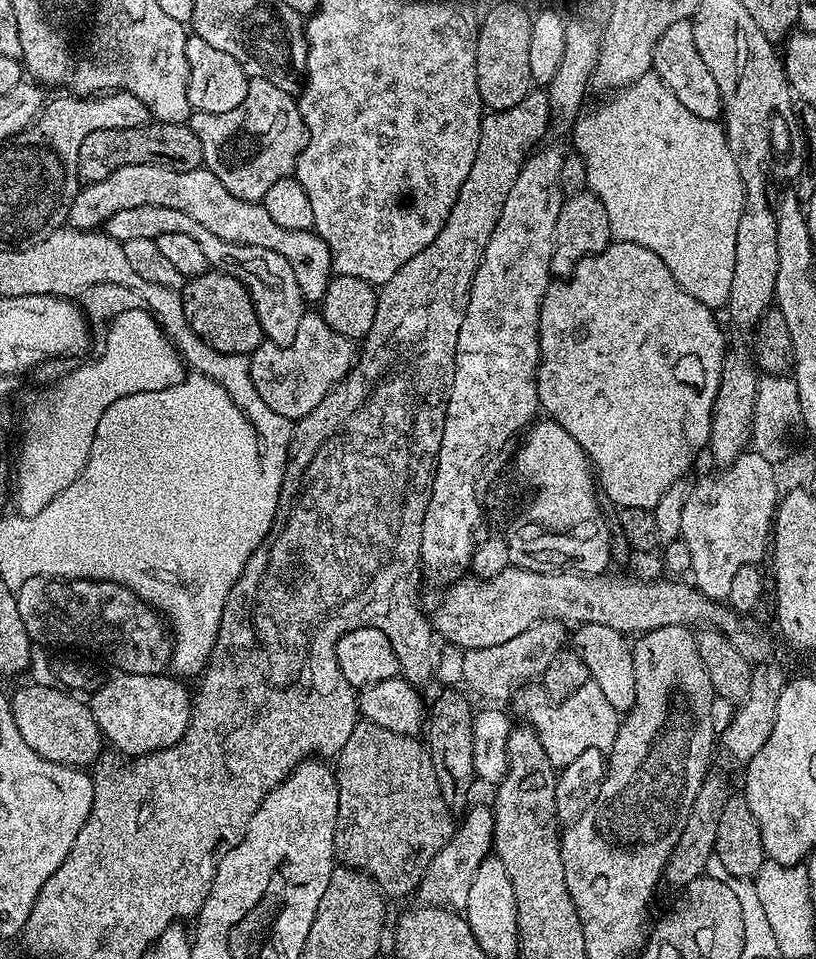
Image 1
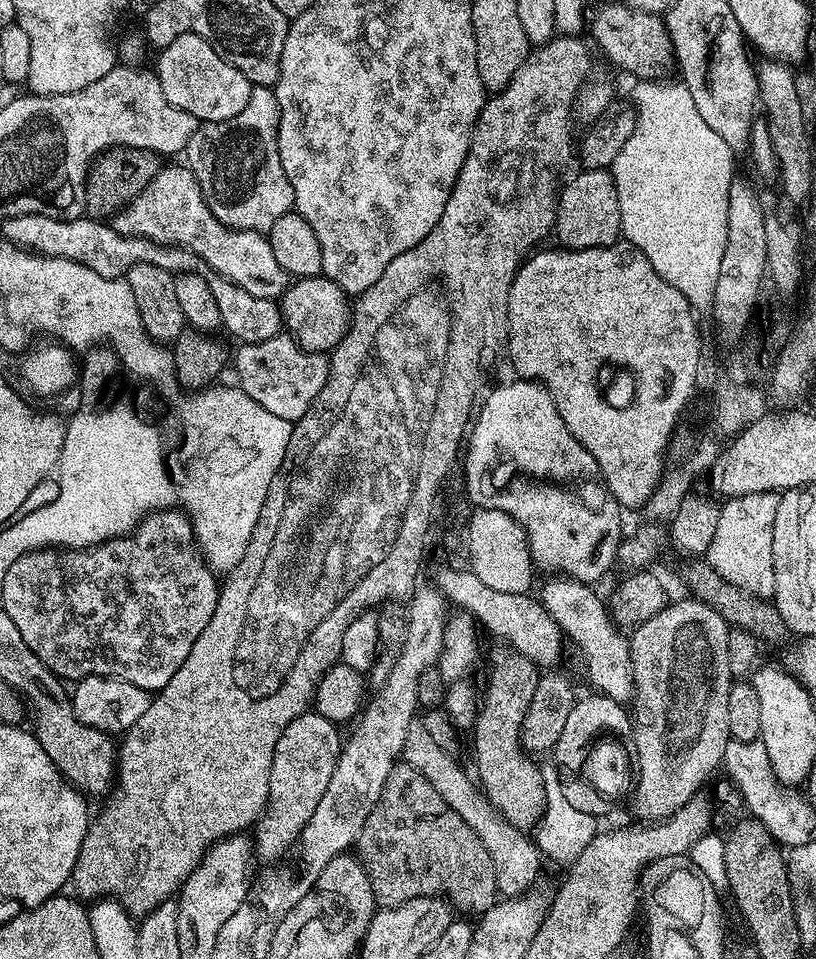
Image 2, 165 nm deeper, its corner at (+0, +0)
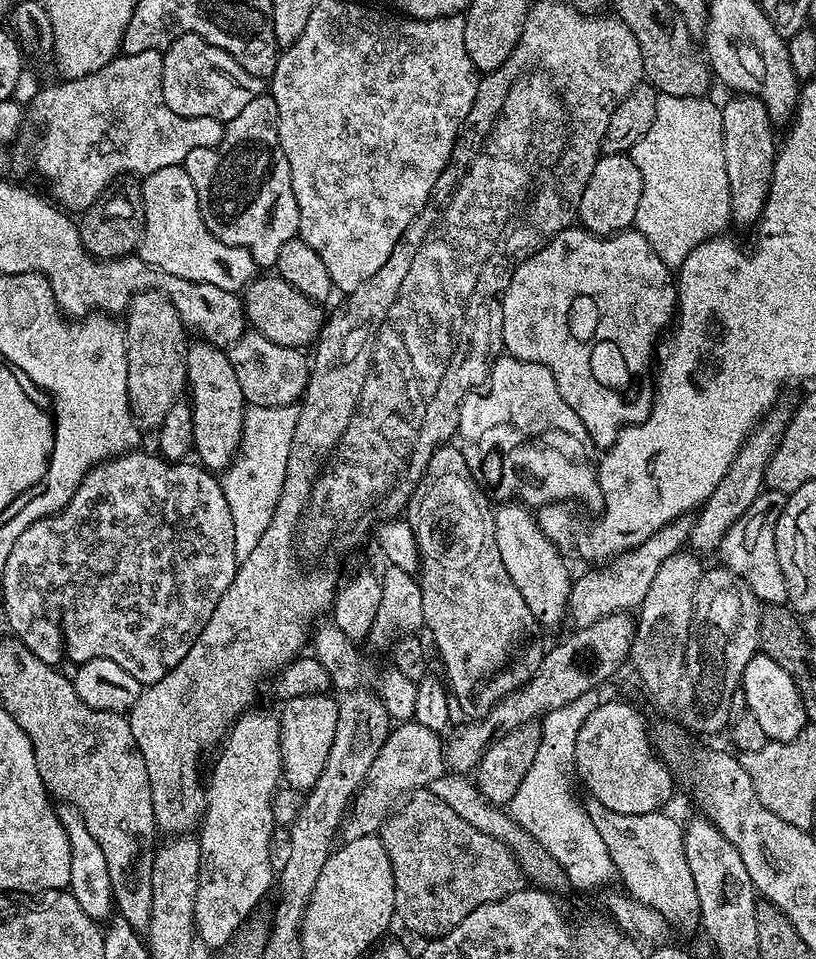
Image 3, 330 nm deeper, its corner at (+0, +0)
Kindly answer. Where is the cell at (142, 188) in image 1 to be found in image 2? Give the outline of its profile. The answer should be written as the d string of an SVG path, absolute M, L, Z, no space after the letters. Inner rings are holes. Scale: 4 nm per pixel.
M187 166L161 167L160 173L149 182L146 190L142 190L142 194L135 196L111 217L110 223L123 236L142 236L160 243L190 248L218 274L242 286L246 294L254 294L254 298L279 301L289 286L289 274L274 259L274 250L270 250L267 235L228 228L218 222Z

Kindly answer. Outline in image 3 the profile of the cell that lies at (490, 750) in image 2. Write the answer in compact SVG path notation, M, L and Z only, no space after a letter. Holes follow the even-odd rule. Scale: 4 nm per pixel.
M449 442L434 450L406 509L406 519L410 529L416 532L420 552L418 579L422 590L424 628L432 635L436 652L444 663L447 687L455 703L457 700L464 707L468 718L490 711L503 696L523 686L544 661L546 651L545 645L540 645L541 624L534 614L530 614L526 598L518 594L518 586L514 586L510 574L506 574L502 554L498 554L496 521L479 491L481 489L474 483L463 452L455 443Z

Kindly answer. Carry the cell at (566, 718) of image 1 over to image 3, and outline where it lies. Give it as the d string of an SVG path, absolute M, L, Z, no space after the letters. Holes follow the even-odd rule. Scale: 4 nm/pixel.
M605 699L593 710L590 718L582 722L582 730L578 730L576 739L575 760L576 772L588 787L591 799L602 802L606 810L614 810L618 814L650 814L661 811L665 807L664 803L672 796L674 772L654 751L649 721L644 721L638 709L620 700Z

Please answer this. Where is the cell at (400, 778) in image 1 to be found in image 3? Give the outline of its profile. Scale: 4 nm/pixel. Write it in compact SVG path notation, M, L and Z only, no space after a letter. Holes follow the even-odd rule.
M430 790L416 791L408 796L381 825L378 835L382 846L386 846L386 854L390 854L394 870L396 916L410 931L423 938L444 936L454 930L466 914L478 910L478 906L519 892L526 880L516 855L501 840L470 826L466 818L458 818L458 814Z

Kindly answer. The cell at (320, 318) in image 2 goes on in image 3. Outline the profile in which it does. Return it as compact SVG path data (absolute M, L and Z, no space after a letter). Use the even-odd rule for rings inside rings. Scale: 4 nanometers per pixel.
M260 274L244 289L242 293L244 314L255 331L262 333L270 342L278 342L278 346L298 348L301 350L315 345L320 338L320 330L324 326L326 312L315 300L306 298L290 282L286 282L279 274Z

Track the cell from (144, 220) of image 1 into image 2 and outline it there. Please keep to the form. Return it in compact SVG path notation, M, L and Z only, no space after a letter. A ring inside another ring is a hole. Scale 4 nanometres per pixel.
M19 216L14 220L5 221L2 228L4 228L3 239L19 244L21 248L41 252L44 256L73 260L94 270L94 274L99 276L123 277L135 263L153 263L173 274L188 271L204 276L210 286L210 294L214 294L214 302L218 302L218 314L223 331L228 331L236 342L240 344L266 342L266 338L281 335L282 317L277 301L254 298L254 294L246 294L242 286L218 274L190 248L164 244L142 236L123 236L112 228L111 223L100 218L57 220L55 216Z

